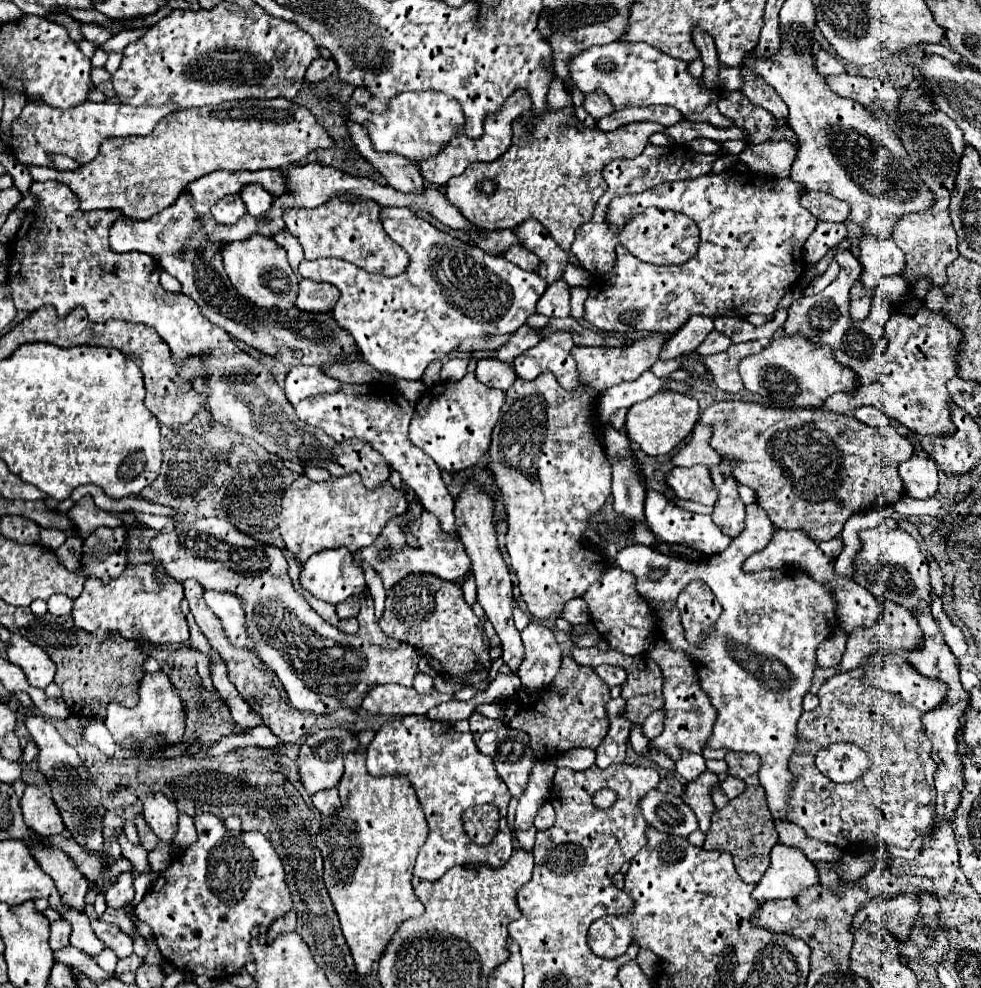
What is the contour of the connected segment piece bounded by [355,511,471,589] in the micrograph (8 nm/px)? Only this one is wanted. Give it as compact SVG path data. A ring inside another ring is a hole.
M423 511L423 515L417 521L411 521L409 527L413 531L413 535L419 539L419 549L411 549L405 545L405 533L401 529L403 523L403 515L393 517L381 531L381 537L377 539L375 545L361 549L355 553L357 561L367 561L375 567L375 571L379 573L379 577L385 583L385 589L391 589L391 585L395 585L395 581L399 581L399 577L405 577L407 573L435 573L437 577L443 577L445 581L457 581L461 583L463 577L469 573L469 557L463 549L463 543L457 537L447 537L441 529L439 529L439 521L435 519L435 515ZM379 549L391 549L391 559L389 561L379 561Z

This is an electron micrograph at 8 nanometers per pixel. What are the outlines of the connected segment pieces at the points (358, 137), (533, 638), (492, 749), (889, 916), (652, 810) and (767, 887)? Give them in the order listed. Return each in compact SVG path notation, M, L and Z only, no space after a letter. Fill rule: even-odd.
M347 125L351 139L359 147L359 153L389 181L389 185L401 193L421 193L425 189L423 177L417 165L407 165L401 157L389 153L375 153L371 149L371 141L367 141L367 131L359 129L359 125Z
M529 623L521 631L525 655L517 669L523 689L539 691L547 687L561 667L561 651L553 631L543 623Z
M473 713L469 717L469 723L471 723L471 733L475 737L475 745L477 749L483 753L483 755L491 755L493 761L495 761L495 767L497 767L497 773L499 777L505 781L505 785L509 787L511 795L513 797L521 797L523 789L527 787L527 779L529 779L529 773L535 765L535 755L531 753L531 747L529 747L529 741L527 741L527 735L523 731L513 731L509 725L505 725L503 721L493 721L493 719L487 719L479 713Z
M905 893L895 895L891 899L871 899L859 909L857 923L853 923L851 929L855 929L855 925L861 925L863 921L869 919L889 929L895 935L895 939L907 941L917 911L919 911L917 897L905 895Z
M649 791L639 799L641 817L657 831L687 837L699 829L697 817L681 797L661 791Z
M777 843L771 849L771 865L757 883L753 897L761 903L769 899L797 897L803 889L819 883L815 865L797 847Z

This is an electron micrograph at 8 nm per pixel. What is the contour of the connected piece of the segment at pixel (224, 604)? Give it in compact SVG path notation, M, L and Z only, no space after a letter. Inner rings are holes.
M205 591L203 599L209 605L209 609L221 619L229 641L235 647L255 651L253 641L247 637L245 613L241 609L241 601L231 593L219 593L219 591Z

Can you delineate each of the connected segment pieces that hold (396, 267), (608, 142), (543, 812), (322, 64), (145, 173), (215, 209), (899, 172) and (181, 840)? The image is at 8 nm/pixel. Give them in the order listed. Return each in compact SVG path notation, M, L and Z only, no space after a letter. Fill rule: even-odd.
M339 195L317 209L287 209L283 219L287 231L297 237L299 245L303 247L305 259L337 257L351 261L353 265L369 273L395 277L407 269L409 255L403 247L389 239L381 225L379 213L381 207L373 199L361 199L357 195Z
M567 107L541 117L517 119L513 125L511 147L499 159L491 163L471 163L461 175L449 179L445 185L445 197L463 213L463 217L467 217L469 223L485 231L515 229L527 219L537 219L549 229L553 239L570 253L575 229L591 221L593 209L607 189L607 183L601 175L605 165L609 165L613 159L637 157L647 147L649 137L655 131L669 133L681 145L687 145L697 137L707 137L713 141L745 141L747 137L747 133L739 127L721 129L711 127L709 123L691 121L679 121L669 129L659 123L641 121L605 133L583 127L575 117L573 107Z
M545 801L545 803L541 805L541 809L537 811L537 815L535 815L535 827L537 827L539 831L543 831L543 829L551 827L551 825L555 823L553 813L555 813L555 811L551 809L551 803L549 803L549 801Z
M321 57L319 61L313 61L311 67L307 69L307 81L309 81L309 85L315 85L315 83L327 79L333 73L333 69L335 69L335 63L331 59L323 59Z
M279 97L279 99L247 99L247 101L227 101L227 103L223 103L223 105L211 105L211 107L199 107L199 109L179 109L179 111L173 111L173 113L165 115L165 117L157 123L157 127L155 127L149 135L145 135L145 137L113 137L113 139L105 139L105 141L101 143L101 153L99 153L91 163L81 165L81 167L77 167L77 169L73 169L73 171L55 171L55 169L49 169L49 167L37 166L31 166L28 167L28 169L34 181L45 182L47 180L53 180L67 183L67 185L71 187L71 191L79 197L79 201L81 201L81 205L83 205L85 211L91 211L91 209L117 209L117 211L125 213L127 217L149 219L149 217L153 217L153 215L161 213L165 207L173 205L173 203L177 201L177 197L183 193L183 189L185 189L191 181L195 181L195 179L199 179L199 177L203 177L203 175L207 175L207 173L211 173L211 171L219 171L219 169L223 169L223 171L241 171L241 169L245 169L245 171L259 171L259 169L291 167L293 163L297 163L297 161L299 161L301 157L305 157L307 153L311 153L311 151L315 151L315 149L319 149L319 147L331 147L331 145L333 145L333 139L331 139L331 137L327 135L327 131L315 121L315 117L311 115L309 109L305 109L305 107L301 107L301 105L293 103L293 101L287 101L287 99L283 99L283 97Z
M227 195L211 207L215 221L223 221L223 225L235 225L235 221L243 217L243 213L247 213L247 209L241 201L241 195Z
M783 27L781 33L783 51L779 57L751 61L751 55L747 55L743 63L751 65L789 107L787 127L799 141L791 179L799 181L805 189L819 189L849 203L849 217L863 233L891 235L899 217L929 209L935 197L923 185L895 133L883 121L875 121L863 105L831 93L825 79L815 73L815 59L809 53L807 41L799 33L787 33Z
M179 815L179 823L177 823L177 833L173 839L173 847L183 851L187 845L197 841L197 833L195 833L195 825L193 819L189 815Z

